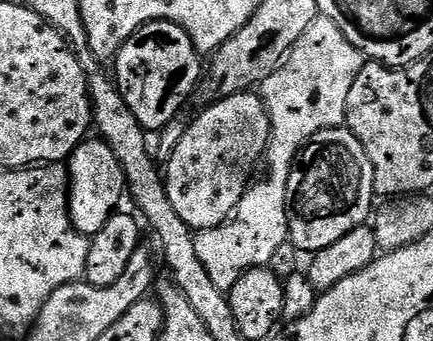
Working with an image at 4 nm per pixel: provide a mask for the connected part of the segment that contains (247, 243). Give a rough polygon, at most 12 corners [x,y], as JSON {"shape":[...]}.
{"shape":[[308,24],[260,87],[263,182],[230,221],[194,236],[216,288],[268,267],[288,241],[294,161],[345,127],[364,55]]}

